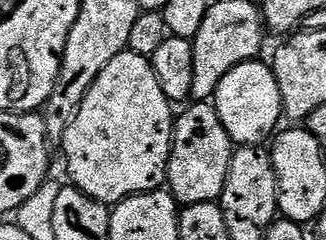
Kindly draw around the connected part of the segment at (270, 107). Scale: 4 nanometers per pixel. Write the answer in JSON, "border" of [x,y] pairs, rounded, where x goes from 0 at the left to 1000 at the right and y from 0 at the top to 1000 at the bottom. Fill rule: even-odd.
{"border":[[[788,246],[730,263],[681,325],[663,367],[656,408],[663,458],[681,496],[681,529],[693,529],[712,600],[724,613],[807,608],[850,550],[847,517],[871,488],[853,329],[840,313],[831,267],[810,258],[807,271],[804,258],[807,250]]]}

